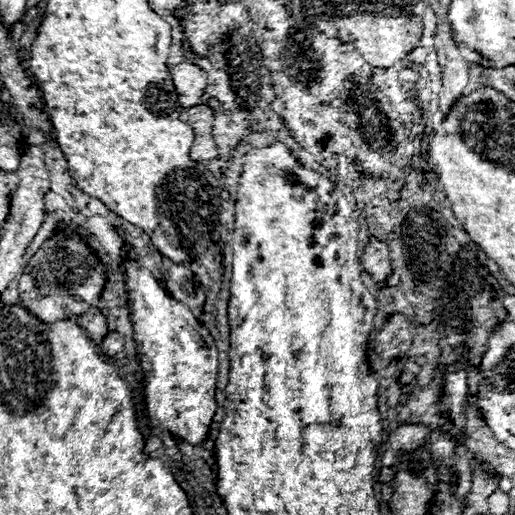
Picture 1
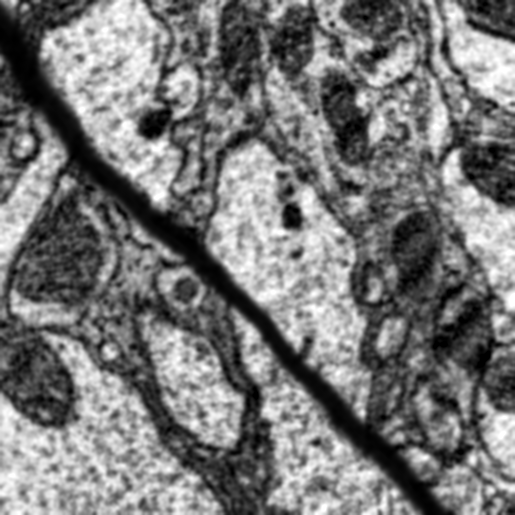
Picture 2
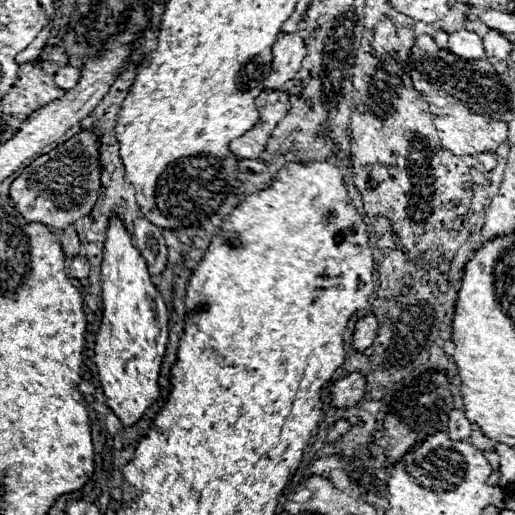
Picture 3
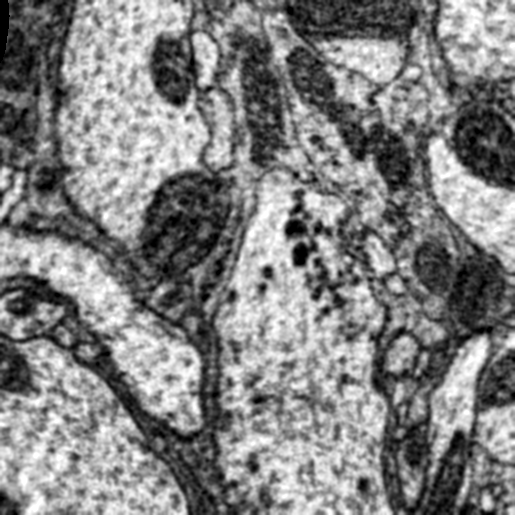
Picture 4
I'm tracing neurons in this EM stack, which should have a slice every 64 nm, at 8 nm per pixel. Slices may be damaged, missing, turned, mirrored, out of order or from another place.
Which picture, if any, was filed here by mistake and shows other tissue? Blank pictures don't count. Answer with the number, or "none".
none

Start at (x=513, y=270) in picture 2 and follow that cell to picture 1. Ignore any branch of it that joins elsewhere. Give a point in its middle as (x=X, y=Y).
(x=497, y=171)

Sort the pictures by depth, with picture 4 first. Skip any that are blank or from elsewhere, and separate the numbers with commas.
4, 1, 3, 2

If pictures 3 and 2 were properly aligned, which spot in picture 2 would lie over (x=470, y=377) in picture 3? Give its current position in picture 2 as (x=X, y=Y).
(x=491, y=266)

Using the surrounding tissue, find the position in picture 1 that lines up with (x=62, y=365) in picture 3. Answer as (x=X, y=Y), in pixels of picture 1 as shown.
(x=119, y=446)

